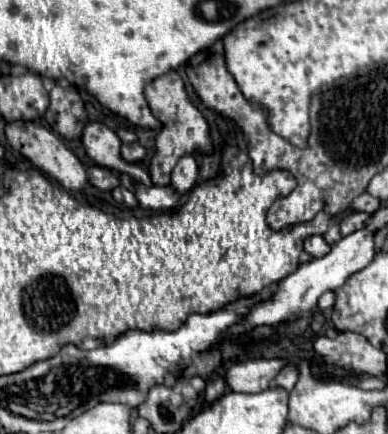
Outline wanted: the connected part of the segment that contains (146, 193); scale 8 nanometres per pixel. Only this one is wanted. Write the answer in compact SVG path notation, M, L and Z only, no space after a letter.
M138 185L136 197L138 197L140 207L154 209L154 211L174 209L180 203L178 191L174 191L172 187L158 187L158 185L152 185L148 189L144 185Z

